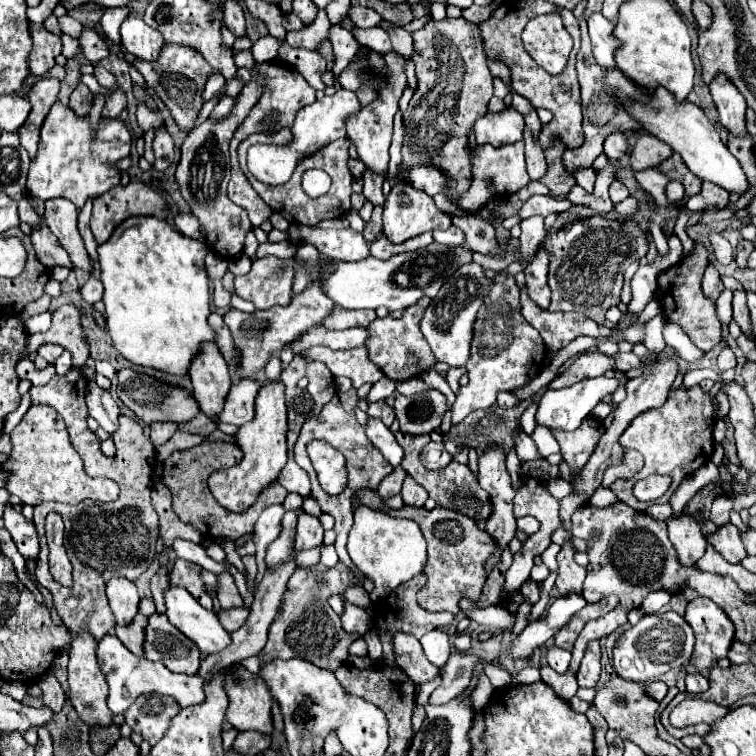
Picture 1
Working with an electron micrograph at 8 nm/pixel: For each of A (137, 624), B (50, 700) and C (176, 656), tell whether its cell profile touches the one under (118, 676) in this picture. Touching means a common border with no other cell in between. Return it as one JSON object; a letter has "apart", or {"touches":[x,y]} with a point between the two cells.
{"A":{"touches":[127,647]},"B":"apart","C":{"touches":[168,667]}}

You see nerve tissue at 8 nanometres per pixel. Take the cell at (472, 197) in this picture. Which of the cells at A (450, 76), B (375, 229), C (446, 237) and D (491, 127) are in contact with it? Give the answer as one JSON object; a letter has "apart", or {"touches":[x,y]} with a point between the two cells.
{"A":{"touches":[470,171]},"B":"apart","C":"apart","D":{"touches":[500,146]}}

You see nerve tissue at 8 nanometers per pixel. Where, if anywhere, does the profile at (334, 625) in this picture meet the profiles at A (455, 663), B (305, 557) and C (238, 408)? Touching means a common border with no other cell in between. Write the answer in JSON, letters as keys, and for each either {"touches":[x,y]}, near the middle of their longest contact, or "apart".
{"A":"apart","B":{"touches":[307,566]},"C":"apart"}

